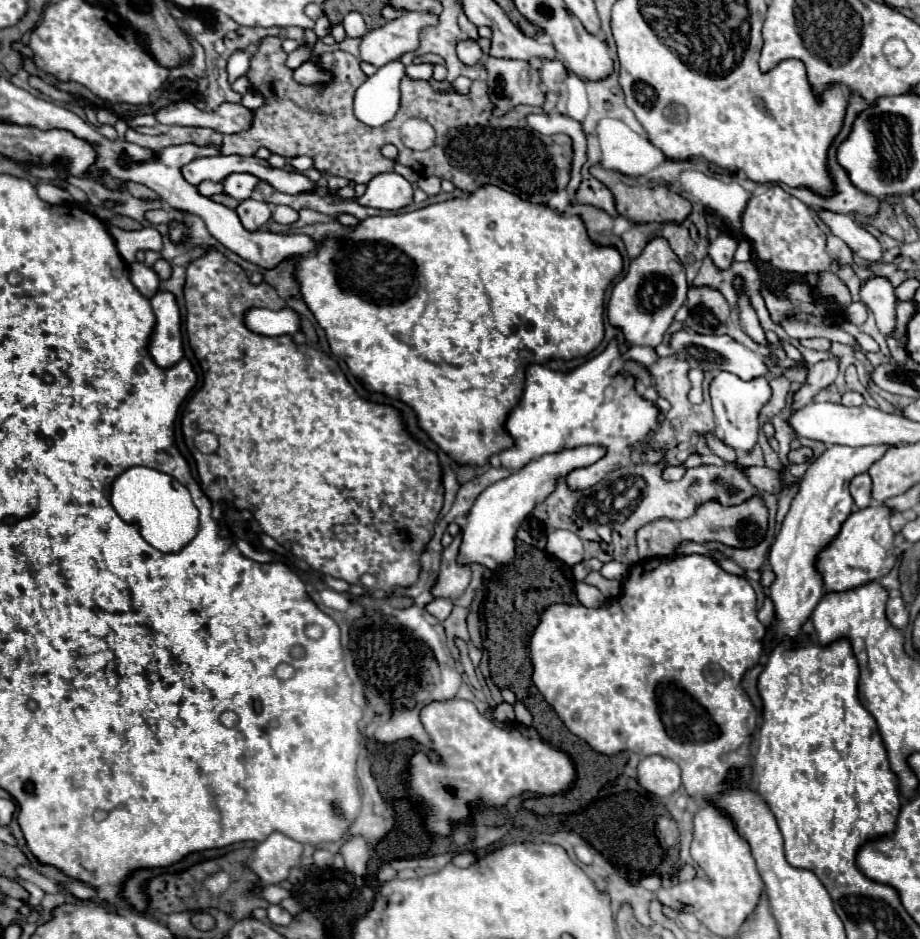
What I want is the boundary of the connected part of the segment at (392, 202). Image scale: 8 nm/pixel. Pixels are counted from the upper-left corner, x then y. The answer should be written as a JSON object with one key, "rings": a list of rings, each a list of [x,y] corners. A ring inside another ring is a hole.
{"rings":[[[378,174],[366,184],[366,192],[358,198],[360,206],[378,210],[400,210],[412,204],[414,190],[406,178],[400,174]]]}

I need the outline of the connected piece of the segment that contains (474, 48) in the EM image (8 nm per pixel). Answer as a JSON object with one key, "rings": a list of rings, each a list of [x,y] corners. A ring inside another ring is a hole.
{"rings":[[[470,38],[460,40],[458,46],[456,46],[456,50],[458,50],[458,58],[460,58],[466,66],[474,66],[474,64],[482,62],[484,52],[482,52],[482,48],[478,46],[478,42],[474,42],[474,40],[470,40]]]}

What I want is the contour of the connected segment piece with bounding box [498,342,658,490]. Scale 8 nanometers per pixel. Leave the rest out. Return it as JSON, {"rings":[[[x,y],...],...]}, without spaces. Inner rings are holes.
{"rings":[[[610,342],[602,354],[590,358],[568,374],[552,372],[544,366],[530,366],[524,396],[506,422],[506,430],[516,444],[514,448],[498,454],[502,466],[518,470],[542,454],[576,448],[582,444],[606,446],[606,458],[586,470],[574,470],[568,474],[566,482],[574,490],[586,490],[598,484],[610,470],[626,466],[634,444],[642,442],[650,430],[658,430],[658,408],[636,394],[632,378],[606,376],[610,362],[618,356],[620,352],[616,342]]]}

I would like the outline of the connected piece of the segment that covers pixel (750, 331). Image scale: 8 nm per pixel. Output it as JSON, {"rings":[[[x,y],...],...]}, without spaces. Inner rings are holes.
{"rings":[[[740,298],[740,324],[744,326],[744,332],[758,344],[768,344],[764,330],[756,318],[756,312],[750,308],[746,298]]]}

